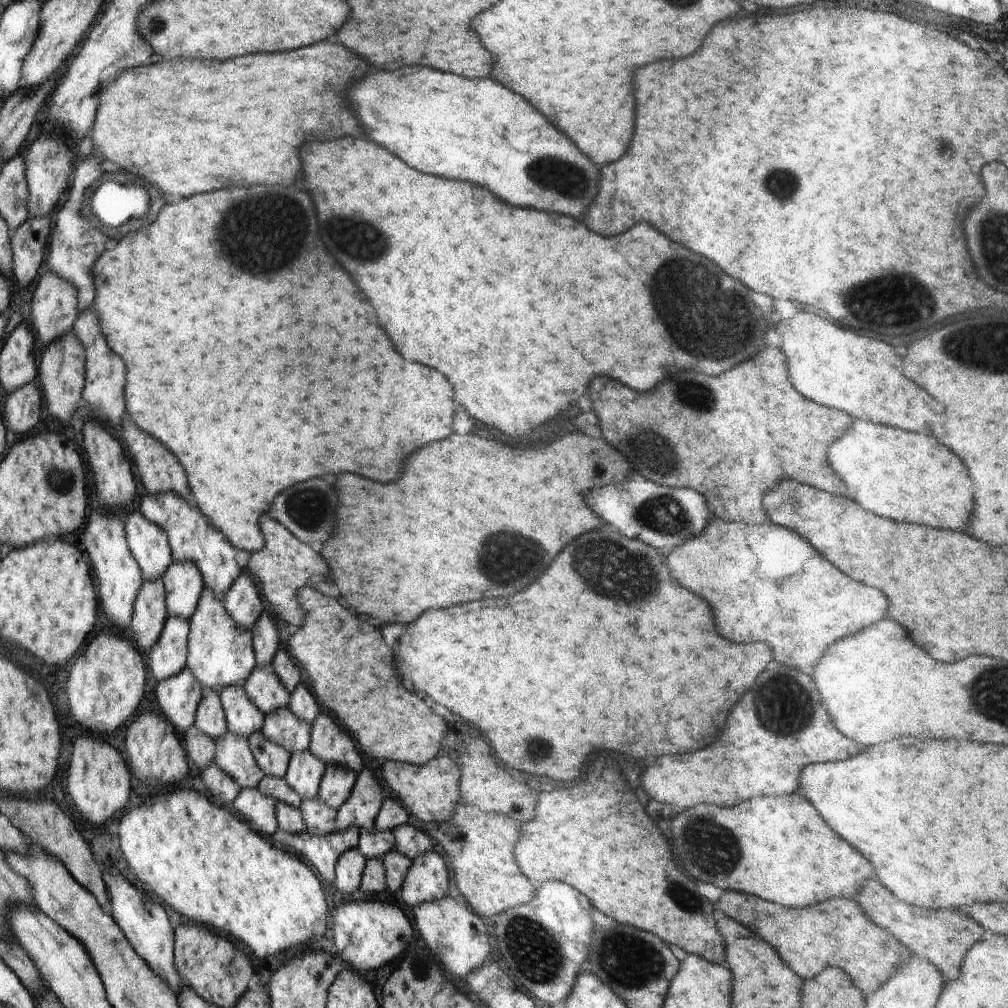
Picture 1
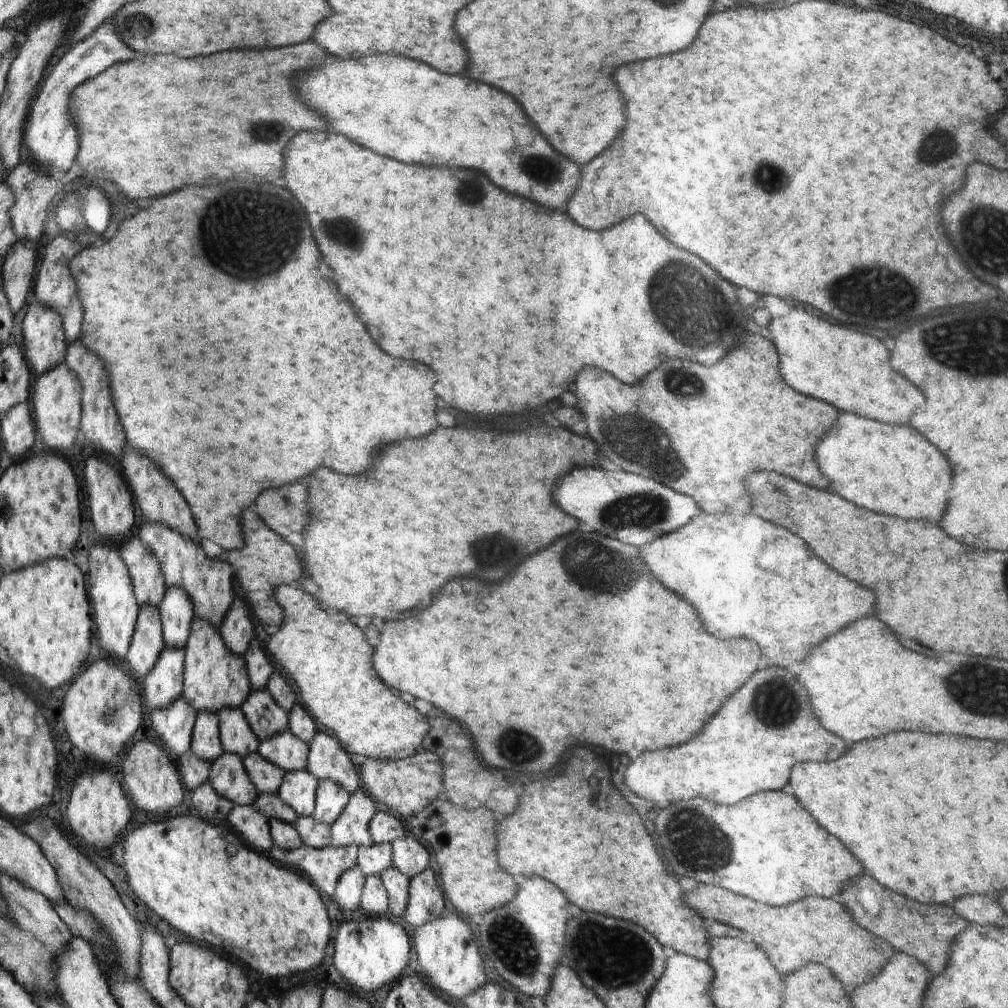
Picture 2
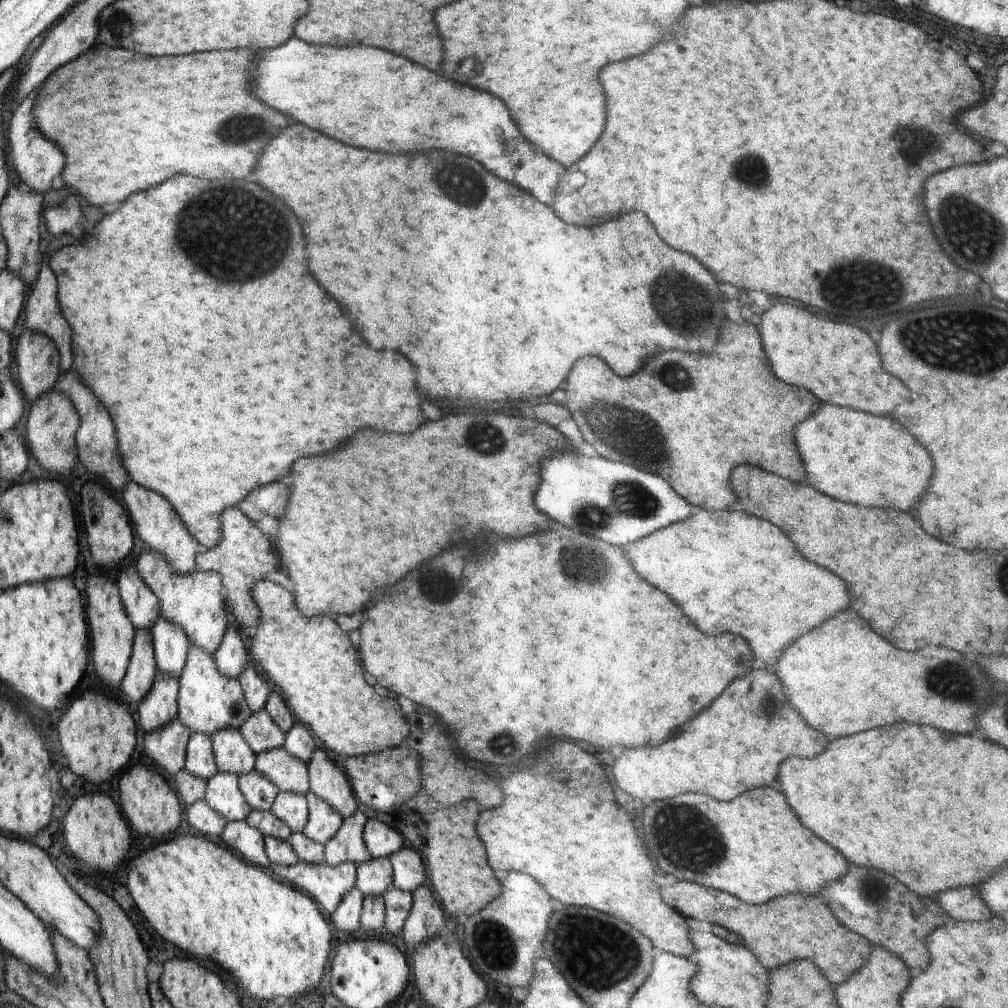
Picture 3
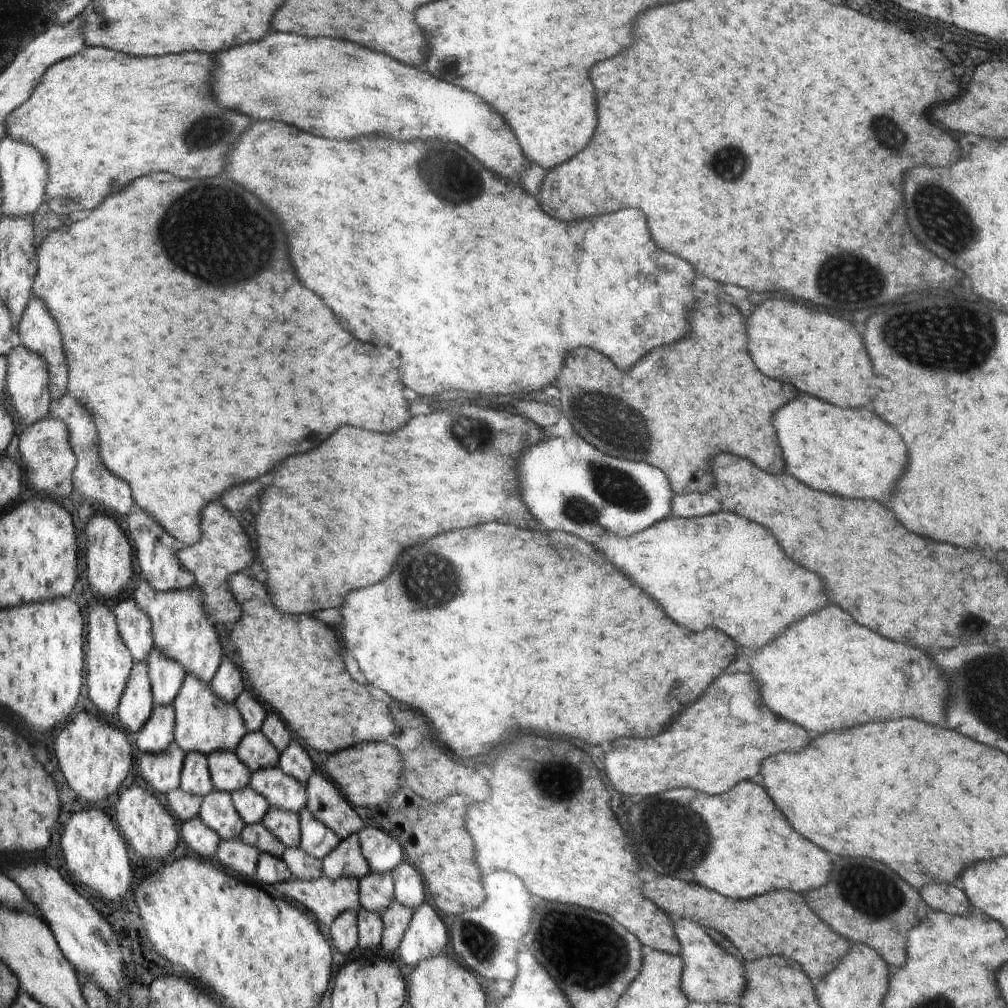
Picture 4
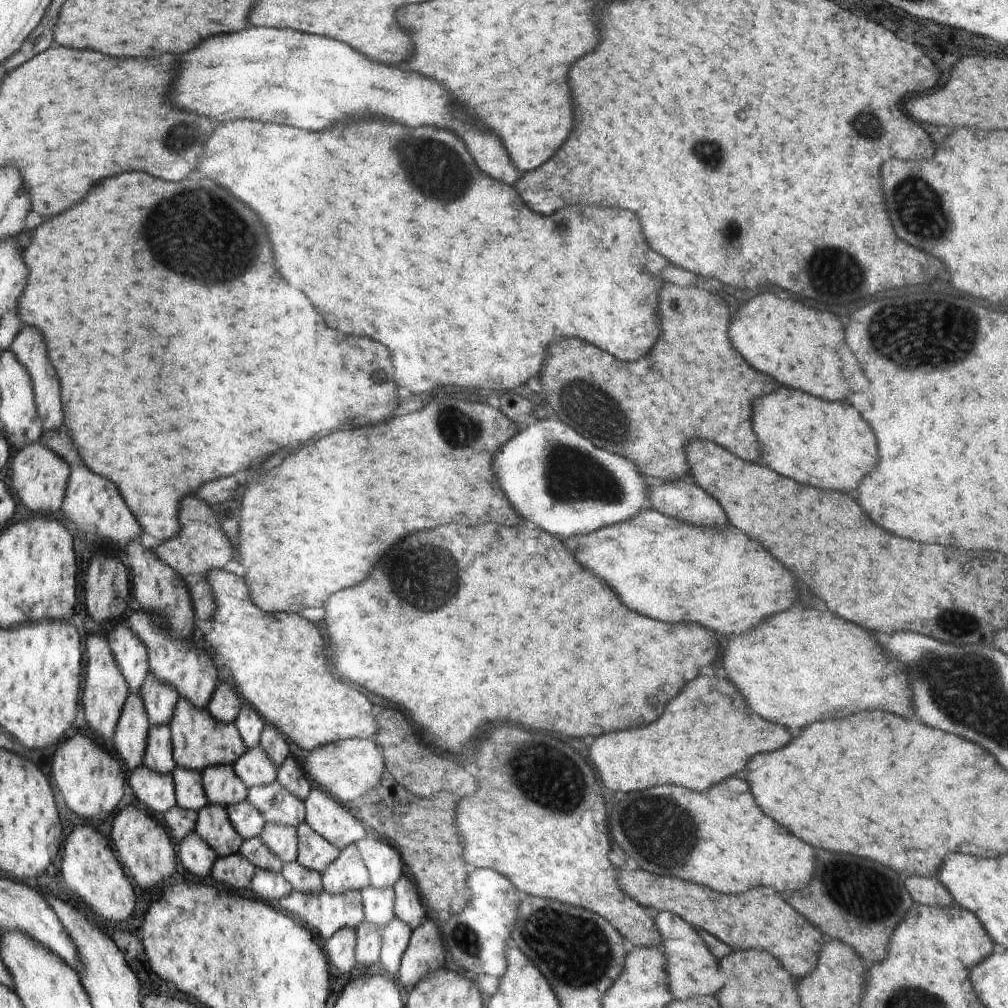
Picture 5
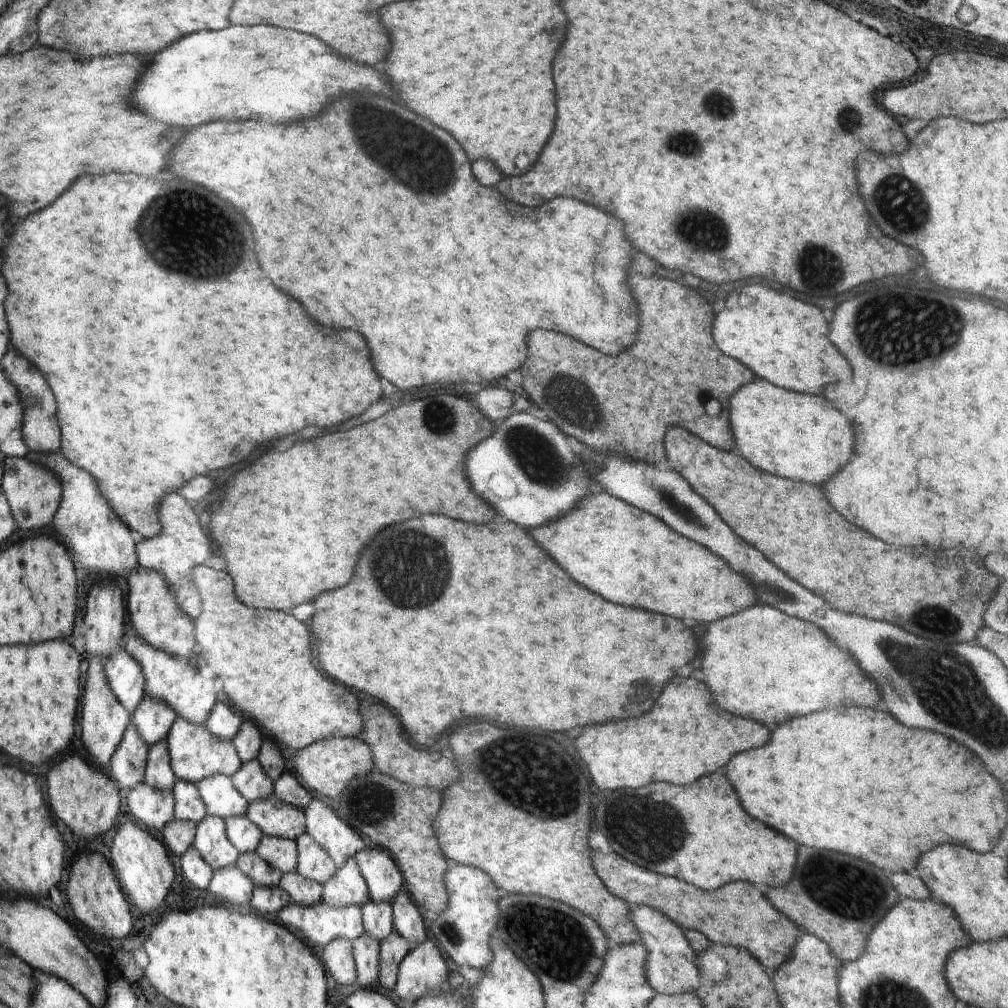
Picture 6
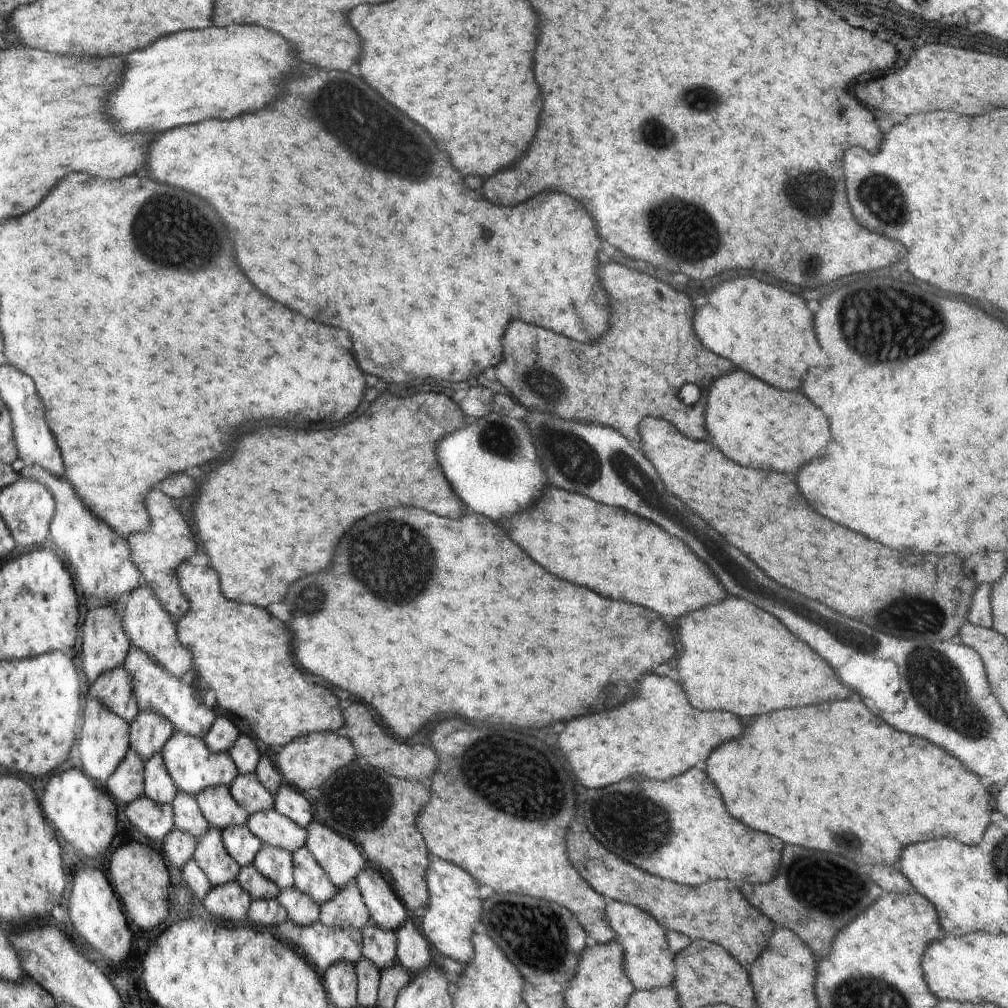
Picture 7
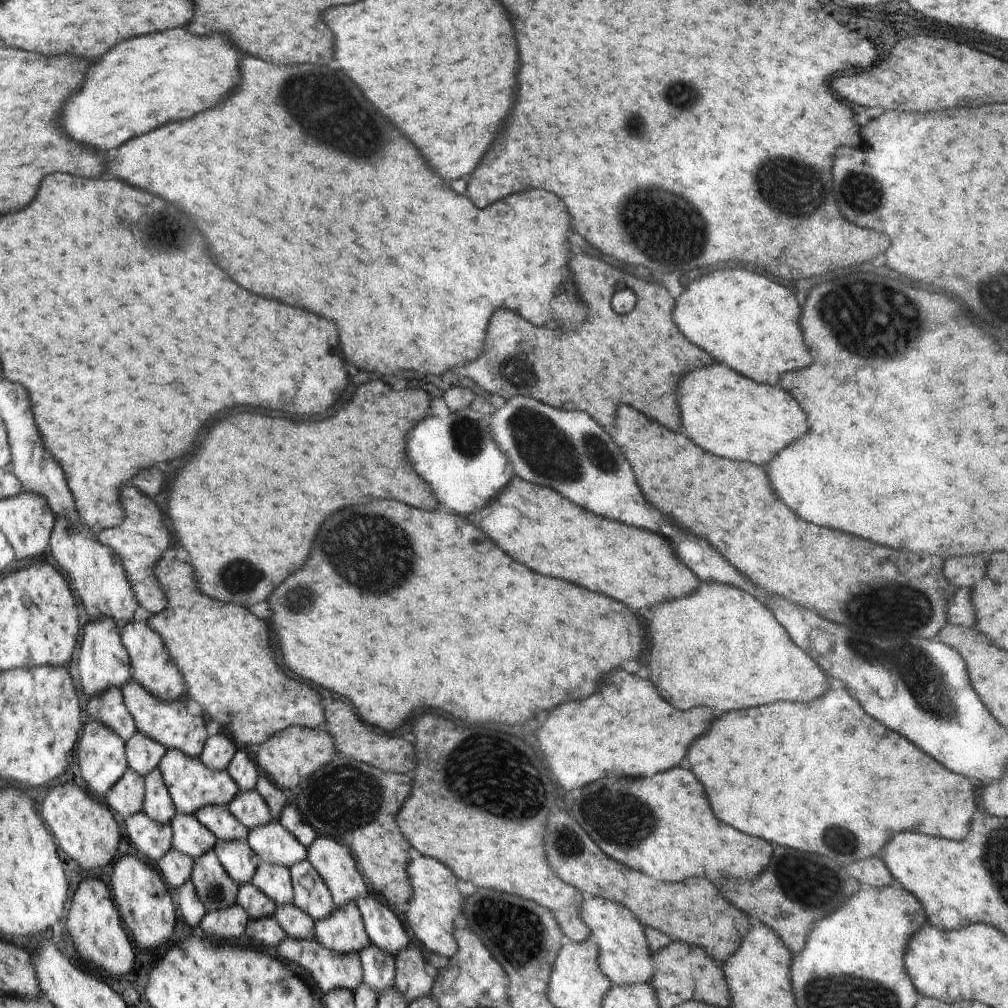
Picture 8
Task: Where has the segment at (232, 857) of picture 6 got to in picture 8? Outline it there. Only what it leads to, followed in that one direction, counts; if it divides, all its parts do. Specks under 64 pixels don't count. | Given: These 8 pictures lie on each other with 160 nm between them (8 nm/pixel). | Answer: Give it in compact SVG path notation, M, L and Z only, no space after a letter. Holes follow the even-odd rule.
M215 849L193 860L191 881L207 912L226 909L238 902L239 886L224 870Z

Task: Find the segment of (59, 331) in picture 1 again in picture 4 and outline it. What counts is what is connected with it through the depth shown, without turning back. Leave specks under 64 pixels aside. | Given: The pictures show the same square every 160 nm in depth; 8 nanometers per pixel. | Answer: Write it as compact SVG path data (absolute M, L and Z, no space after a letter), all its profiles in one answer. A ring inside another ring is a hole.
M24 345L17 346L7 354L5 397L14 408L24 429L49 414L51 392L49 391L49 366L46 359Z

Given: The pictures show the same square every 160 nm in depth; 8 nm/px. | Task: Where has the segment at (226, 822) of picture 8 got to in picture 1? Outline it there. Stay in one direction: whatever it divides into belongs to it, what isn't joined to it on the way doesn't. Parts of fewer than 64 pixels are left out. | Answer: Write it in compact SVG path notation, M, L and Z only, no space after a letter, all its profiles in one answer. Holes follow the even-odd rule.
M228 685L219 695L227 720L227 730L241 737L250 737L263 728L266 715L247 695L242 685Z

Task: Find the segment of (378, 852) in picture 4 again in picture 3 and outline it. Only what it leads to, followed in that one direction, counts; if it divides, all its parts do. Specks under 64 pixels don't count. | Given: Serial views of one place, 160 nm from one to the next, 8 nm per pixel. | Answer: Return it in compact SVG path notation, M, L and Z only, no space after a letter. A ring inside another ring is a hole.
M374 818L363 826L363 839L372 859L388 857L404 846L404 838L397 830Z

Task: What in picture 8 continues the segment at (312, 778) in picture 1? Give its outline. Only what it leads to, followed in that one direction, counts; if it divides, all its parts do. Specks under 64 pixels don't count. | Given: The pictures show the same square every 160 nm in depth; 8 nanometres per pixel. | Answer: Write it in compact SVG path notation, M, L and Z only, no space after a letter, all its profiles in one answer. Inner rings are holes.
M260 861L251 881L276 905L290 905L294 901L294 883L288 867Z

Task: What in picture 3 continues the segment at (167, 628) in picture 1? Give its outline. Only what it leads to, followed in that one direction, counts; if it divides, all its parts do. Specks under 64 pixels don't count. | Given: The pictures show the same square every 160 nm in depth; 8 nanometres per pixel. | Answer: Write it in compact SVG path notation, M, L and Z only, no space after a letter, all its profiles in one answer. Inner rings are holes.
M158 672L153 687L136 706L137 717L146 734L178 716L178 691L179 682L176 677Z

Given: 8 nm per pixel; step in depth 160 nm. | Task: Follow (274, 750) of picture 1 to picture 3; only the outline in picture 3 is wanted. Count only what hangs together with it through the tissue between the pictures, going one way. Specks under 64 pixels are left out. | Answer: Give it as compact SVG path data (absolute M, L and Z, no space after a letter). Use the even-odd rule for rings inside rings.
M254 769L239 776L239 787L251 810L268 811L280 791L274 781L262 776L262 773Z

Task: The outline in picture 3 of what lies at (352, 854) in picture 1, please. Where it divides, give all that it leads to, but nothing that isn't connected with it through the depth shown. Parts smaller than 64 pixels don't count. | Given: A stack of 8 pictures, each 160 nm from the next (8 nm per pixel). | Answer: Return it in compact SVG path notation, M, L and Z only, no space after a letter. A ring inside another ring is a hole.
M355 886L344 894L336 910L331 914L332 922L338 930L356 932L362 928L360 917L364 897L363 892Z

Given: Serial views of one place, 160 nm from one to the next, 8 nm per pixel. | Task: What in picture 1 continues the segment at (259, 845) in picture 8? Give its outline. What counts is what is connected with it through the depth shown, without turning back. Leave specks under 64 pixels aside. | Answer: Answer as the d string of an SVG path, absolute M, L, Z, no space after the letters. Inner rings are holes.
M289 706L268 713L261 731L290 754L309 748L311 724L296 717Z

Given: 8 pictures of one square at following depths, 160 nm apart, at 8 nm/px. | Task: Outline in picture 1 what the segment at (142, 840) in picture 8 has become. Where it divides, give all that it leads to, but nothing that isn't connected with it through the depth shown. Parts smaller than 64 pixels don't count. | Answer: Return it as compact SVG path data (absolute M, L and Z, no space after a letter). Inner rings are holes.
M190 667L170 675L157 684L159 712L181 732L195 724L195 714L203 686Z

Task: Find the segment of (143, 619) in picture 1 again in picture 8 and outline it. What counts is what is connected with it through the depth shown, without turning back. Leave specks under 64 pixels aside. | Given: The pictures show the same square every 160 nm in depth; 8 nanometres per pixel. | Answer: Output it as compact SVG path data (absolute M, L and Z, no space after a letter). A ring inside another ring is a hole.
M129 766L128 774L124 773L124 782L112 790L112 794L106 794L105 801L116 814L125 819L143 810L146 803L146 778L141 777Z

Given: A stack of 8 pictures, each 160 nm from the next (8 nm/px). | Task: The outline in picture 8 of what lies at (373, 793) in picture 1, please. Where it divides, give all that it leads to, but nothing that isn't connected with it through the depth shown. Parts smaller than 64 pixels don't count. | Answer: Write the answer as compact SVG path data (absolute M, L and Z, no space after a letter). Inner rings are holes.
M354 901L335 908L329 915L316 921L314 936L326 948L344 954L359 954L371 943Z

